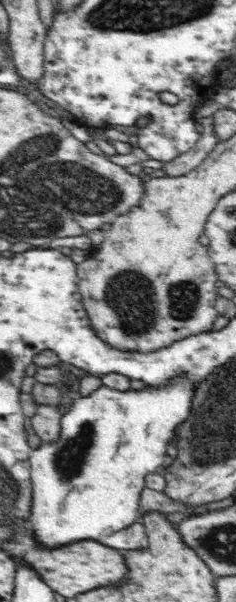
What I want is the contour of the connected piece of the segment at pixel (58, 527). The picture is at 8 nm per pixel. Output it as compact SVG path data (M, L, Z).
M184 374L176 376L167 384L159 385L160 387L144 387L142 391L129 390L120 392L118 389L109 389L102 385L93 393L88 393L88 397L80 397L75 401L75 404L68 409L68 412L62 415L60 419L60 435L56 441L40 444L37 448L33 449L29 455L30 473L31 473L31 488L32 494L32 517L30 523L34 527L34 535L40 543L44 543L44 548L58 548L60 545L72 543L72 541L82 541L82 539L98 539L104 537L108 533L114 533L118 529L126 529L130 527L136 519L138 519L138 511L140 509L140 497L142 490L145 488L145 477L154 473L160 465L164 463L166 457L166 449L171 441L175 439L176 428L179 427L182 421L188 419L190 409L192 409L193 396L198 385L192 382L190 378L186 378Z

